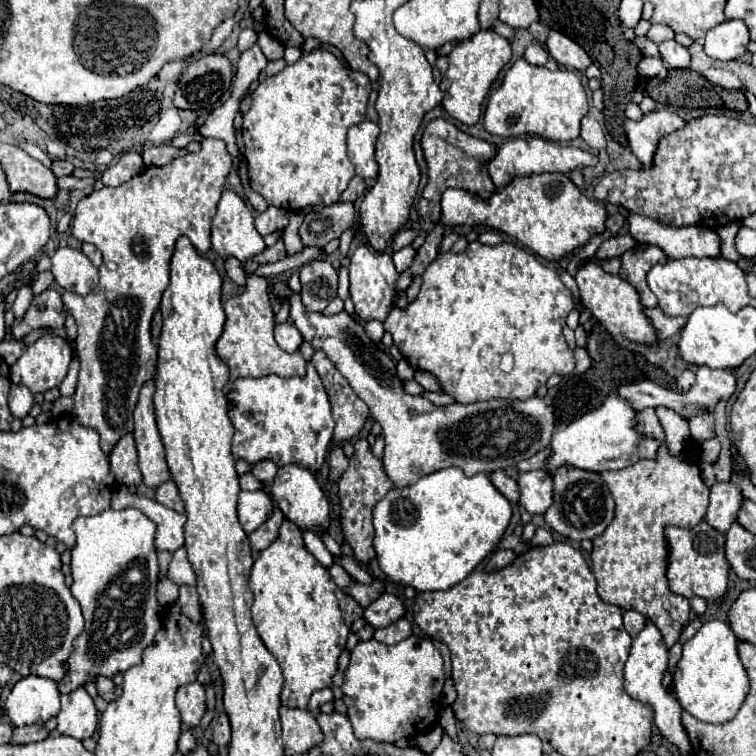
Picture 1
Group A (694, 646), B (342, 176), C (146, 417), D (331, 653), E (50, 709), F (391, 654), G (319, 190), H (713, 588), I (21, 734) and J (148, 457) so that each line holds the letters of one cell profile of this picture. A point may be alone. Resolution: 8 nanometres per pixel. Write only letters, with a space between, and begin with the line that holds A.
A
B G
C J
D
E
F
H
I

